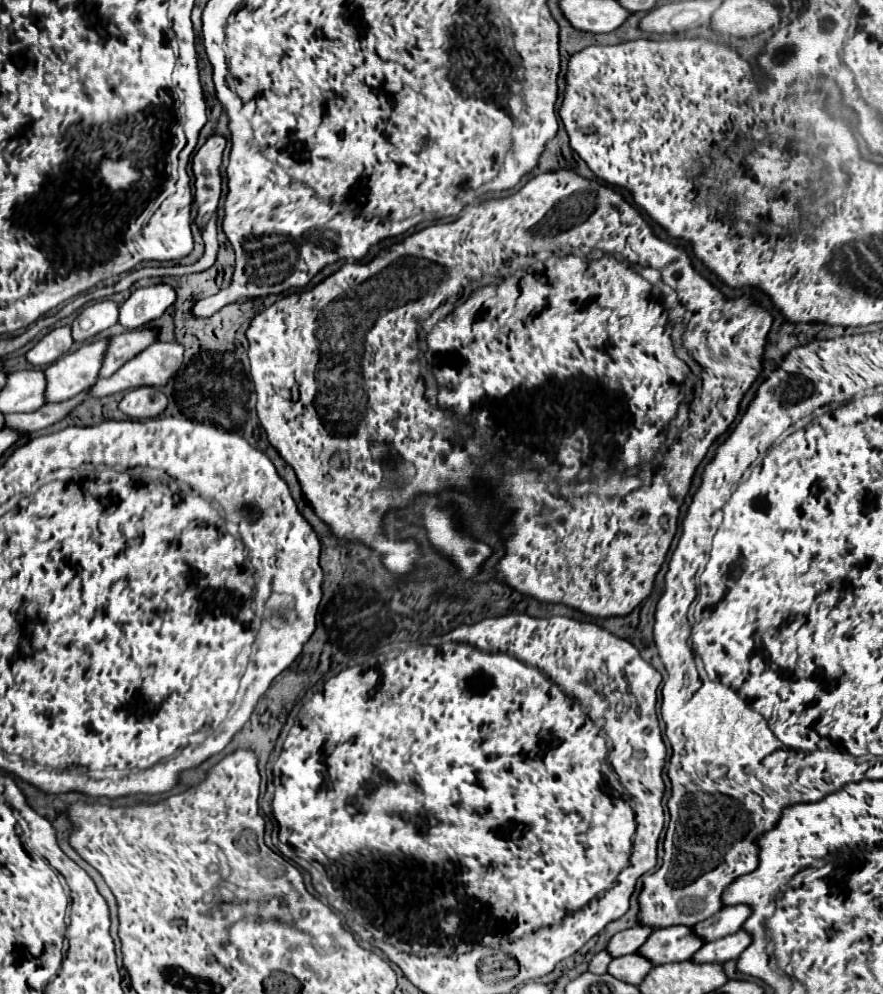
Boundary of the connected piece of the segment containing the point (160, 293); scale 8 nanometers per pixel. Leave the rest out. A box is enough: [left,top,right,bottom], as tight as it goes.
[119,284,175,330]

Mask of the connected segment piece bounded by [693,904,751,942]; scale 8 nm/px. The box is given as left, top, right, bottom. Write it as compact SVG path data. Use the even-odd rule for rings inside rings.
M739 904L727 906L727 908L719 910L719 914L713 914L705 922L699 922L693 930L705 942L715 942L729 934L735 934L739 930L739 926L747 920L749 914L751 914L749 906L739 906Z

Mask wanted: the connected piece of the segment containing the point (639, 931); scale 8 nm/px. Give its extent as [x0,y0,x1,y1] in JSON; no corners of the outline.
[607,926,653,958]

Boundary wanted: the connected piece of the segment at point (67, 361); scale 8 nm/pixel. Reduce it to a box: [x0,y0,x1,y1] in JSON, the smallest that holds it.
[45,338,109,404]

